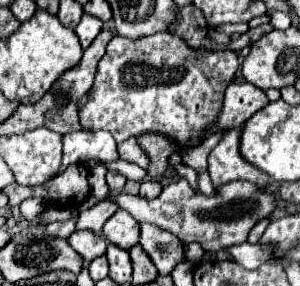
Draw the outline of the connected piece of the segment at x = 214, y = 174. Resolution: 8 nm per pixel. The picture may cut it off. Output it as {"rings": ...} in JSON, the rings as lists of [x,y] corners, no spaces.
{"rings":[[[241,128],[227,130],[225,136],[221,138],[221,142],[209,154],[211,182],[217,188],[217,186],[227,184],[231,180],[247,180],[247,182],[255,184],[257,188],[265,190],[269,176],[241,158],[241,154],[239,154],[239,132],[241,132]]]}

